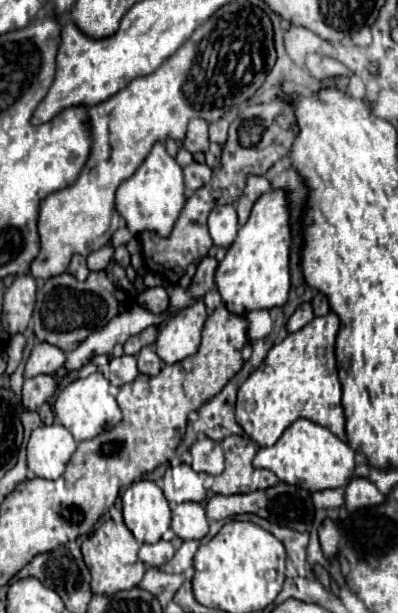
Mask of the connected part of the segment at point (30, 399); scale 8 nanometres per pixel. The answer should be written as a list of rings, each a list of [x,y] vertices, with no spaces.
[[[34,376],[30,380],[24,380],[20,410],[26,410],[26,412],[36,410],[54,394],[54,390],[56,390],[56,382],[52,376]]]

